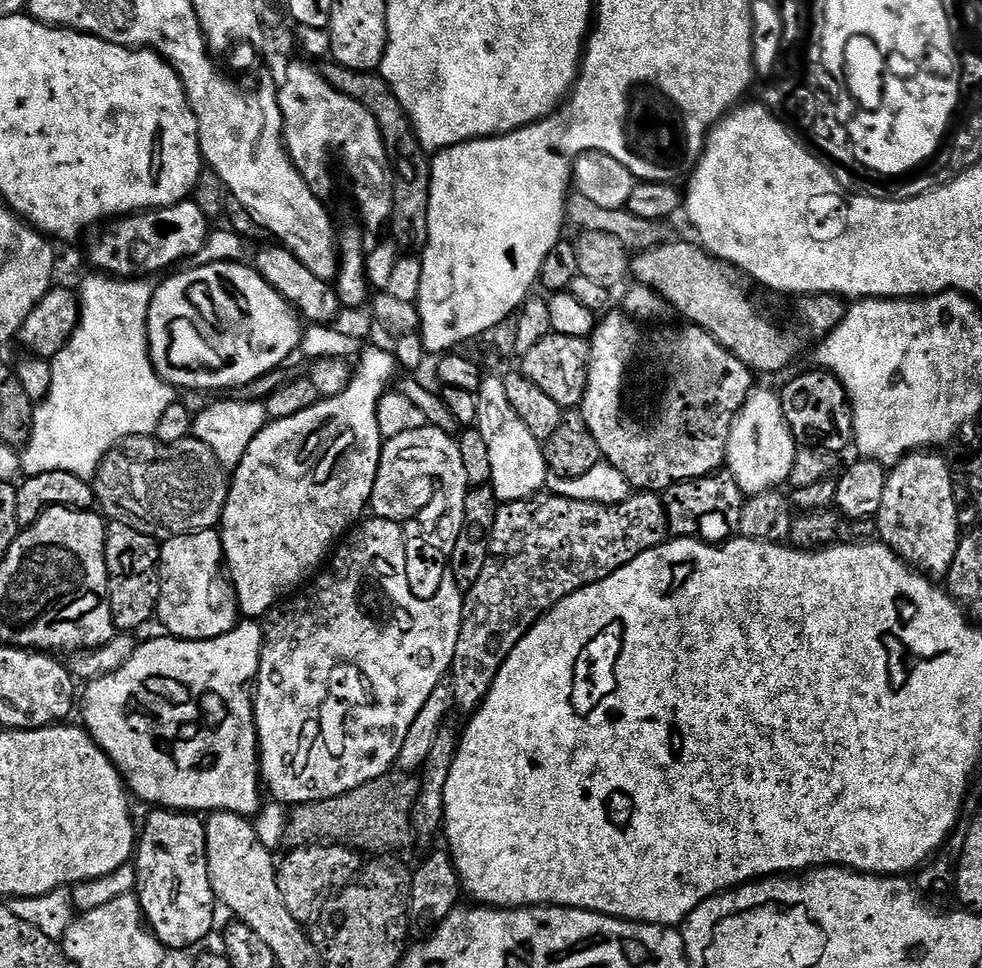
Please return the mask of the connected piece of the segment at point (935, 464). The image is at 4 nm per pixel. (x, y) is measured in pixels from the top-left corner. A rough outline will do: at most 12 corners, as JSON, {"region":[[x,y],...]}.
{"region":[[932,450],[891,469],[879,543],[944,578],[962,529],[949,461]]}

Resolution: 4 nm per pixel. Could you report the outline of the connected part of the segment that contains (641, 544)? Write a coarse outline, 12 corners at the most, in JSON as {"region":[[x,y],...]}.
{"region":[[664,502],[501,503],[450,669],[480,707],[562,598],[669,536]]}

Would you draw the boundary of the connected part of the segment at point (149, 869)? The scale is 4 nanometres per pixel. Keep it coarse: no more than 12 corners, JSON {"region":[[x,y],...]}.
{"region":[[157,807],[134,853],[144,923],[165,949],[212,932],[204,820]]}

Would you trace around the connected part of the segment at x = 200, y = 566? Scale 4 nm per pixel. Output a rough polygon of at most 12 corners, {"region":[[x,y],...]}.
{"region":[[216,530],[160,544],[163,631],[209,640],[241,619]]}

